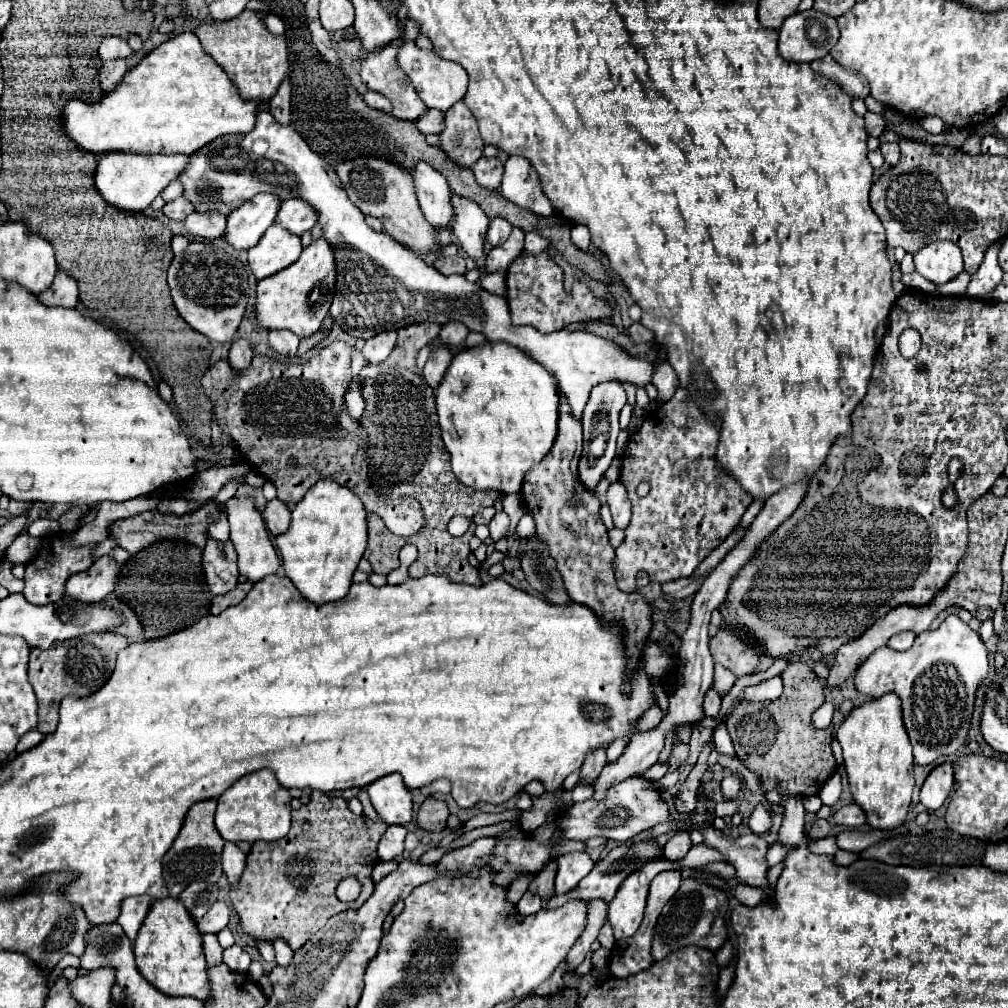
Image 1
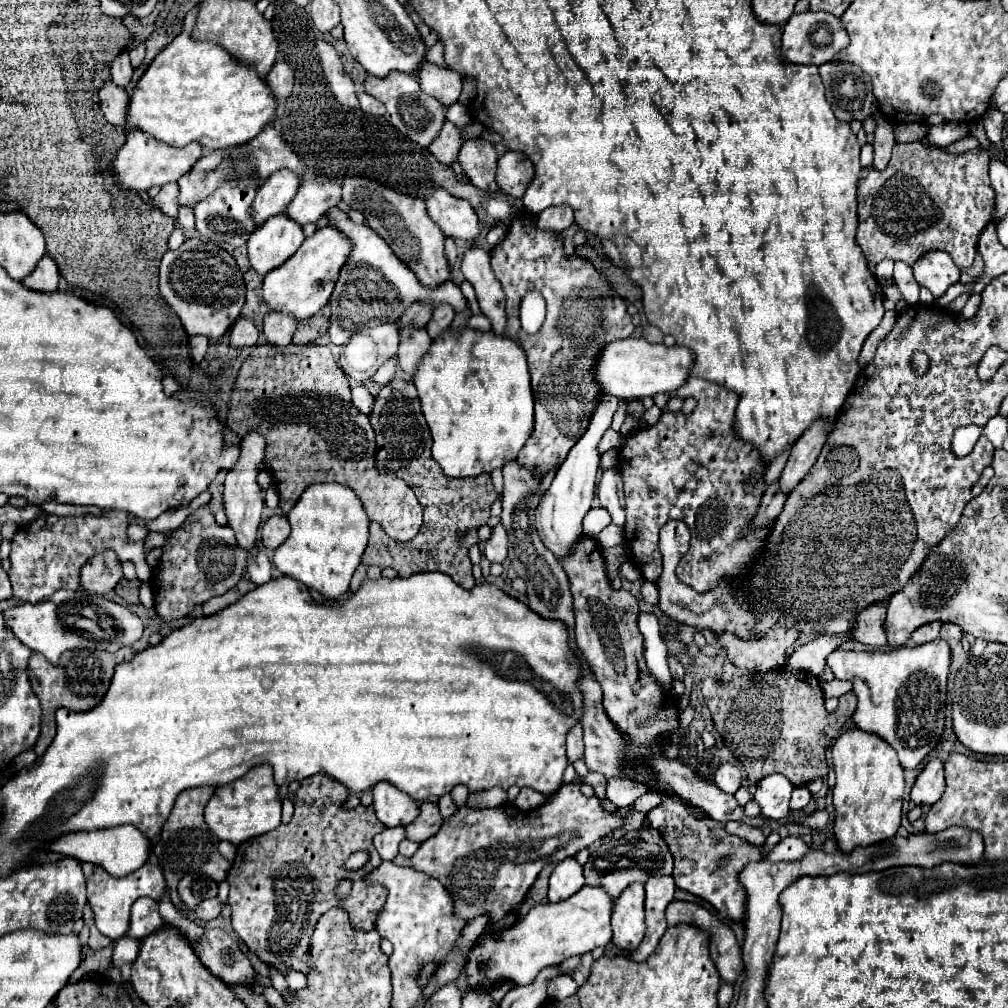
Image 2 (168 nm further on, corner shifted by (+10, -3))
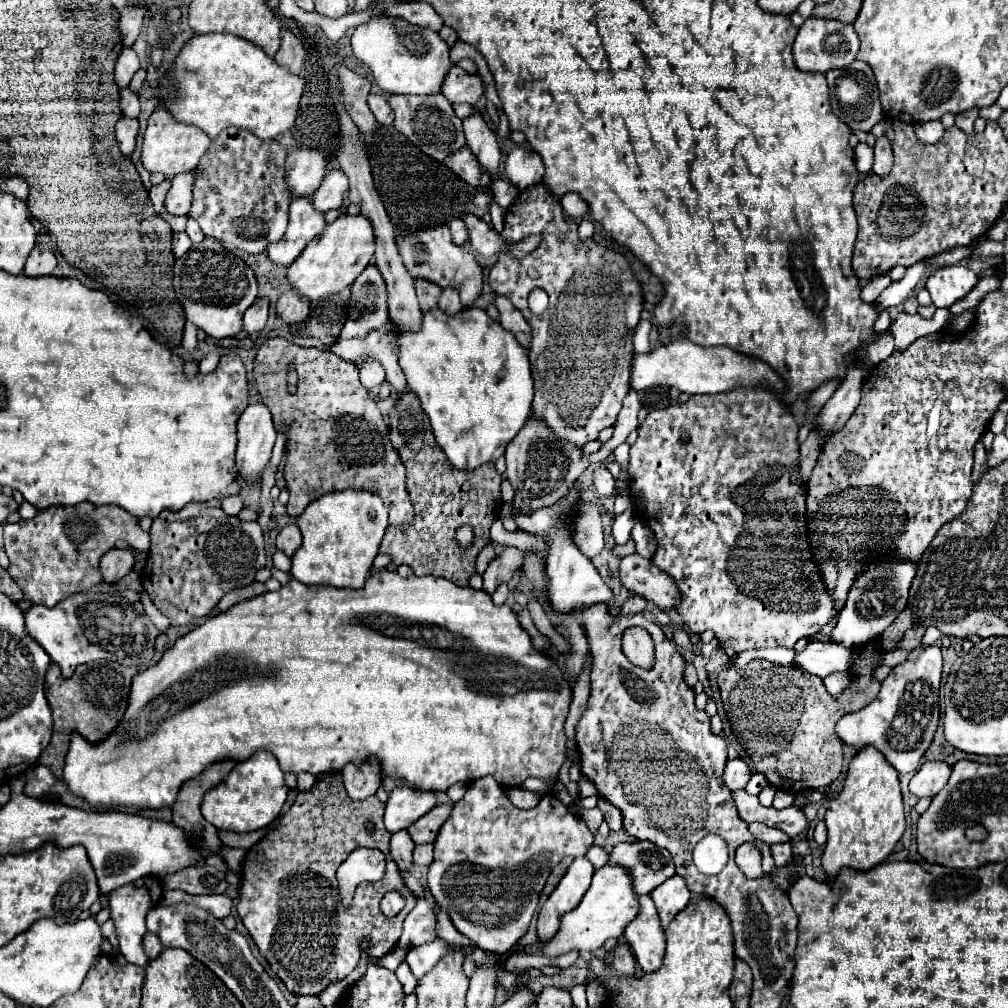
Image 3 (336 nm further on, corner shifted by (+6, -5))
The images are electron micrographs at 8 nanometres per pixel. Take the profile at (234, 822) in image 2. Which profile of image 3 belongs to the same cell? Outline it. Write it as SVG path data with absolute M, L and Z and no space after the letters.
M258 751L250 759L238 763L230 775L214 787L202 801L202 815L220 831L248 833L270 825L282 811L288 797L288 787L284 783L284 773L278 767L272 753Z

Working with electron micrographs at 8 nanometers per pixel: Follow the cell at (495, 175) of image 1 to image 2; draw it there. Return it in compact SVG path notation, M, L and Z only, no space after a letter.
M468 139L462 145L460 157L458 157L462 169L466 171L470 183L482 191L498 192L500 189L496 183L496 149L492 143L484 139Z

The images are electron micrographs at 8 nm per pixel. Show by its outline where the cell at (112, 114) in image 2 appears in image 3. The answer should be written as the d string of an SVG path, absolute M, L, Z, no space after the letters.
M126 115L120 117L116 123L116 139L120 143L120 151L130 157L136 145L136 135L138 135L138 119L130 119Z

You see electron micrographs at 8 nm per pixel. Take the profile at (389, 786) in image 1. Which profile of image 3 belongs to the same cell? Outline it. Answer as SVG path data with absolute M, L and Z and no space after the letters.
M396 787L390 791L390 797L386 801L386 813L384 813L384 825L390 833L408 829L416 819L426 815L436 805L434 793L414 789L414 787Z

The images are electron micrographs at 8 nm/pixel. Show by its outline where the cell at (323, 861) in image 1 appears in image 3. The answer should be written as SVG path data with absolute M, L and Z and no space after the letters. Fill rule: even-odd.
M324 771L316 777L316 785L310 791L300 791L296 795L296 801L292 803L290 811L282 817L280 827L270 831L258 845L254 845L252 849L246 851L246 857L242 863L242 887L240 887L236 911L240 915L240 921L248 929L250 937L254 939L256 947L260 949L262 957L270 963L272 971L282 979L282 983L294 995L318 995L328 983L350 975L360 959L358 941L362 937L370 941L368 955L372 955L372 957L384 957L400 939L402 921L414 907L416 897L404 885L400 871L398 871L394 859L390 857L390 851L388 851L390 833L386 831L386 827L382 823L382 815L384 815L384 803L380 803L376 797L352 801L344 789L342 773L340 771ZM366 821L372 821L376 825L374 835L366 833L366 829L364 829ZM358 847L380 849L386 855L386 873L380 881L360 883L356 887L352 905L348 909L344 909L338 899L336 869L352 853L352 849L358 849ZM390 891L398 891L406 901L404 909L394 917L386 917L380 911L380 901Z

